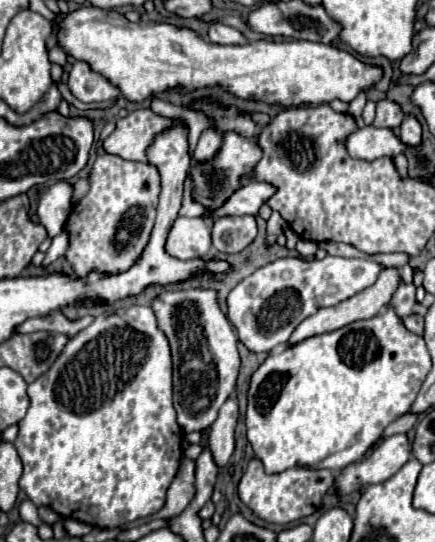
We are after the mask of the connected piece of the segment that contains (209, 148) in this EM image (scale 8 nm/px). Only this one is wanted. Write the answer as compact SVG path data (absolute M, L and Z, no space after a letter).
M216 128L204 130L194 148L194 160L210 160L210 156L218 152L218 144L222 144L222 134Z

